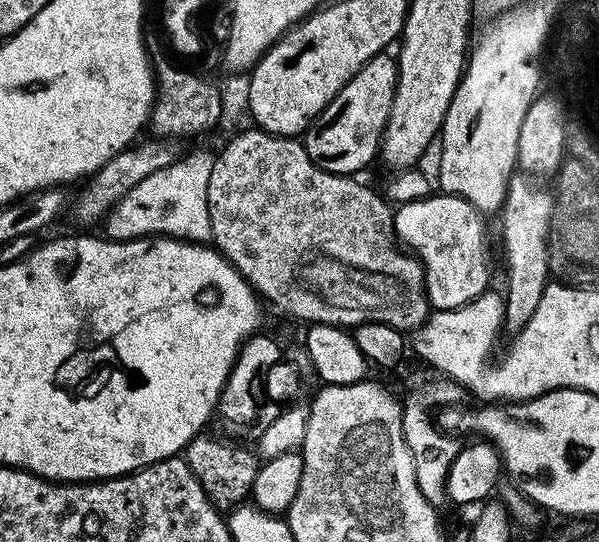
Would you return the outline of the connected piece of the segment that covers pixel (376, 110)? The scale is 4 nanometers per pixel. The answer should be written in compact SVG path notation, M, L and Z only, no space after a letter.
M392 54L375 56L319 113L304 132L303 142L311 161L324 171L336 175L356 176L372 159L376 160L381 146L381 135L385 132L387 117L391 113L391 101L395 97L397 84L397 61Z

